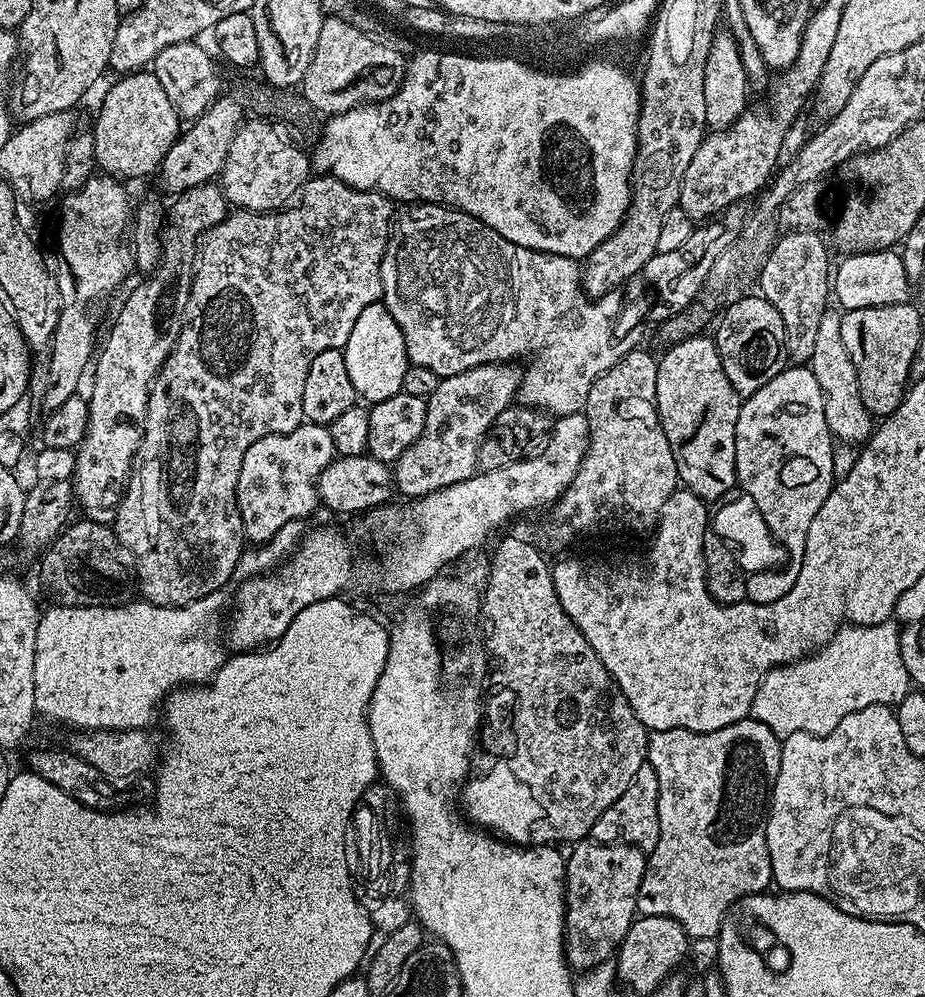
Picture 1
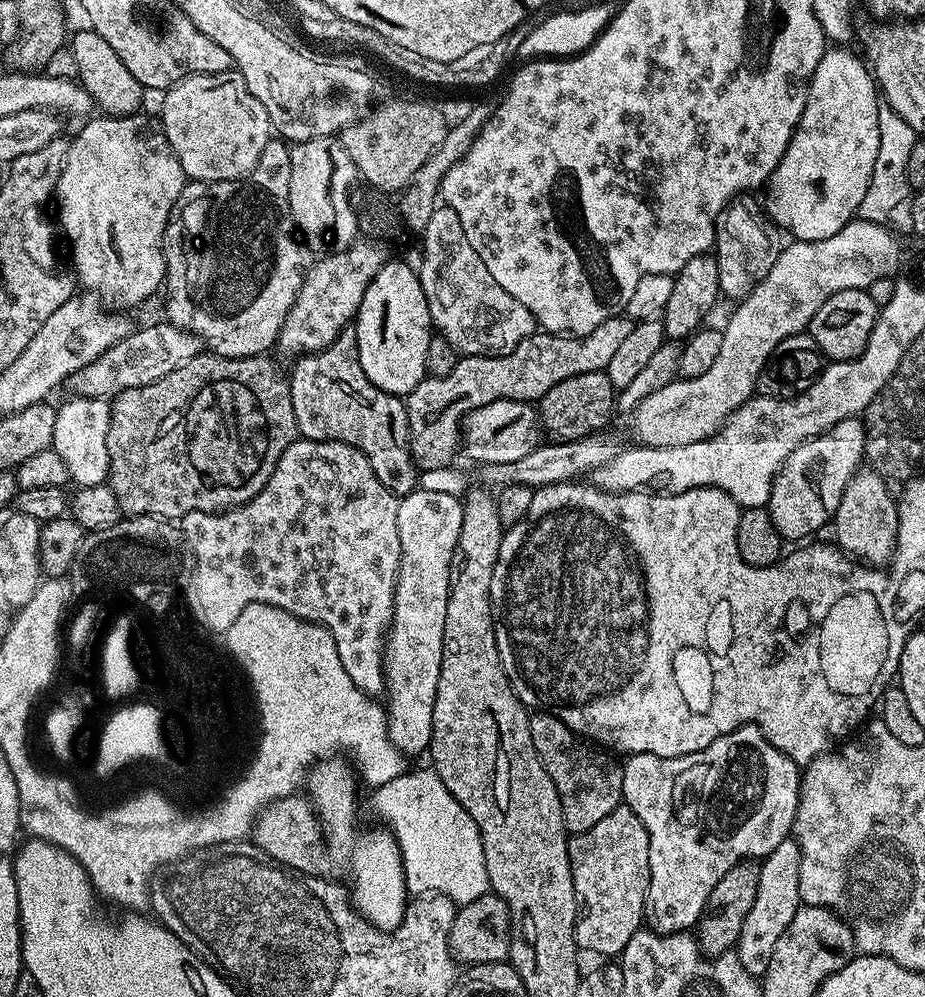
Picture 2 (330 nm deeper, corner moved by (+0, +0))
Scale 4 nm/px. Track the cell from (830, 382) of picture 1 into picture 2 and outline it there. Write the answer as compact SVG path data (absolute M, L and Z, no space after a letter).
M861 467L850 477L834 517L834 540L841 552L869 566L884 566L891 561L898 534L898 500L892 492L889 484L871 467Z

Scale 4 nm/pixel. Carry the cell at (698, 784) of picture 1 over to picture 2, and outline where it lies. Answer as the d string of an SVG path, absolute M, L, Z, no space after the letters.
M744 724L725 736L719 736L710 746L698 750L694 754L685 756L655 756L654 754L631 754L628 761L623 761L622 767L622 800L634 814L646 826L648 831L648 845L650 846L650 882L648 893L644 903L644 918L647 927L654 932L688 932L699 921L700 915L704 913L706 902L710 898L710 890L718 886L718 878L726 874L736 864L755 861L757 858L769 856L784 840L789 839L792 832L792 823L796 821L796 811L800 801L800 777L801 769L782 750L778 750L767 738L764 732L756 724Z

